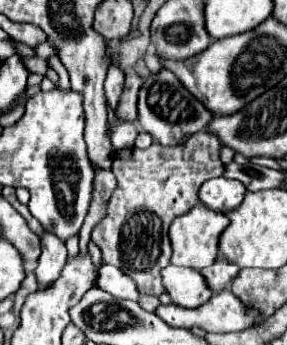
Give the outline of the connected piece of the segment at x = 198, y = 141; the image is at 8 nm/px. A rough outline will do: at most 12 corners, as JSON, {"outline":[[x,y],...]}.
{"outline":[[222,143],[116,151],[102,261],[164,293],[168,227],[222,175]]}

